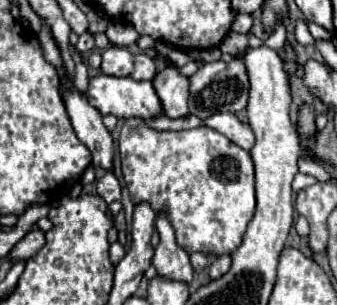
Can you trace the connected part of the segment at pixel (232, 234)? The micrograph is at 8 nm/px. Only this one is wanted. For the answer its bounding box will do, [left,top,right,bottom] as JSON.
[118,119,256,255]

